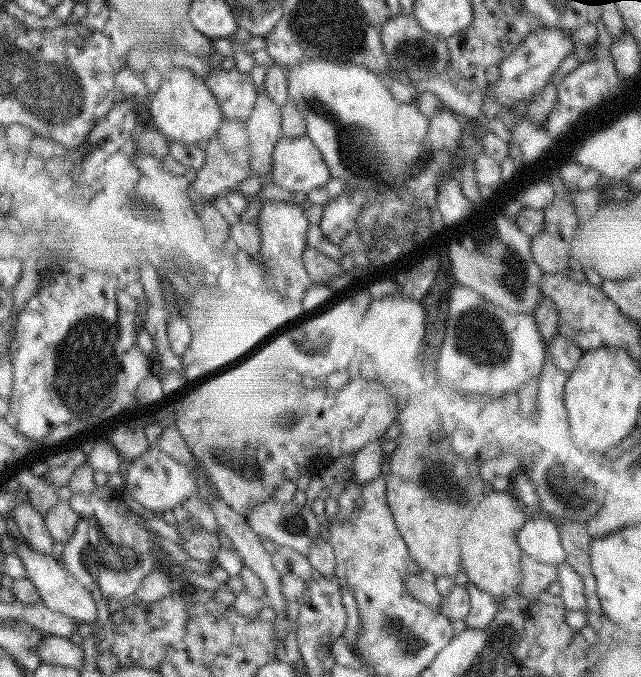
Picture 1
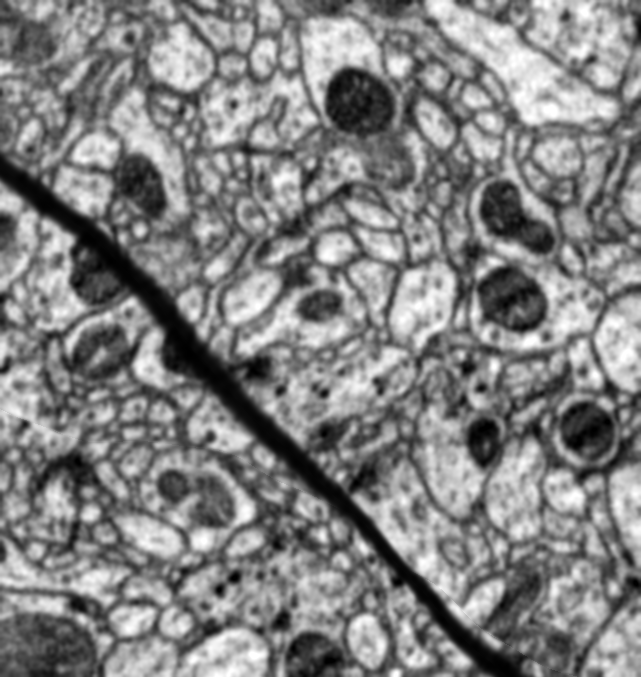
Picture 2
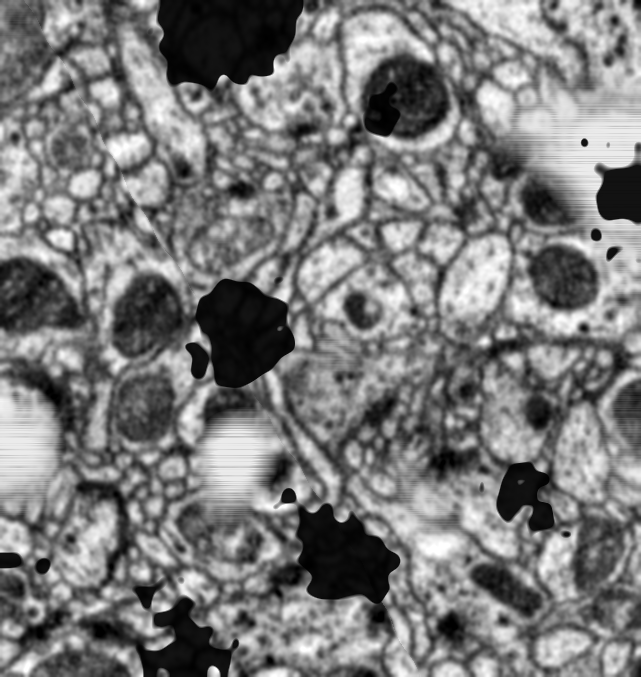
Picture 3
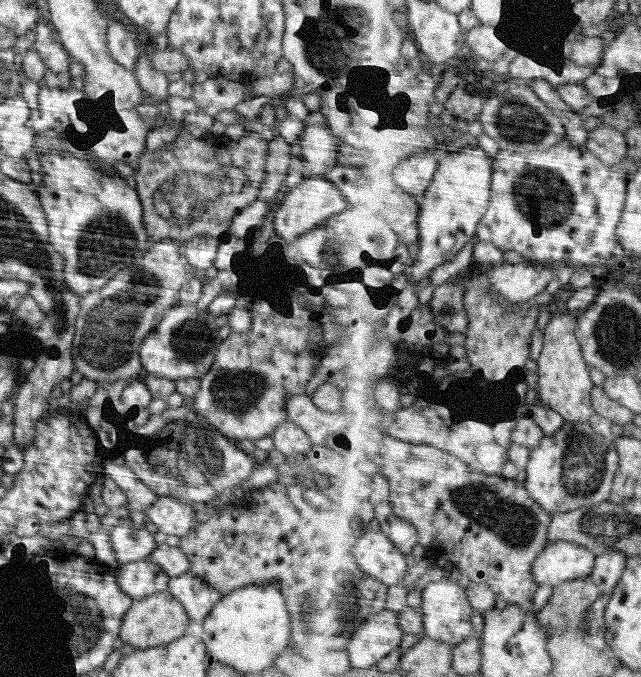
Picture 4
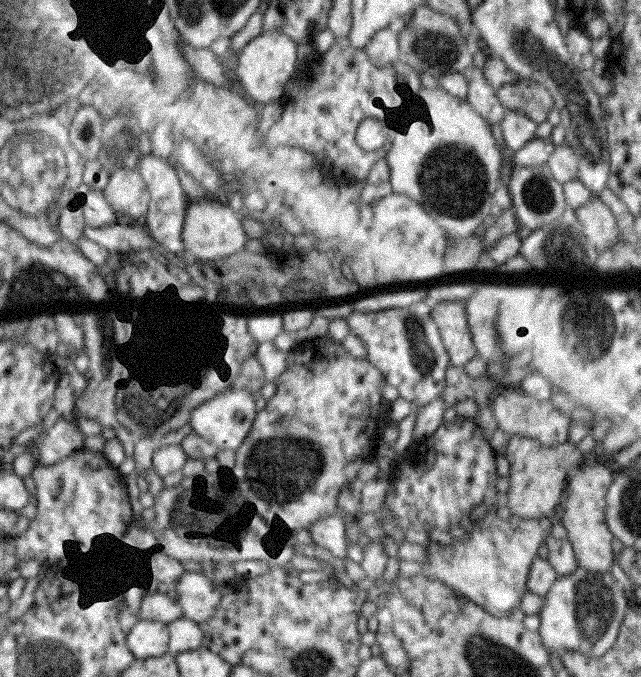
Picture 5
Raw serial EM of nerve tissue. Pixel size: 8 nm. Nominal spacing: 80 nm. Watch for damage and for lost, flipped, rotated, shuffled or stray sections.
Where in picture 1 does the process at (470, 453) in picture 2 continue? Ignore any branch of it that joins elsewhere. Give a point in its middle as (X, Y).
(431, 492)

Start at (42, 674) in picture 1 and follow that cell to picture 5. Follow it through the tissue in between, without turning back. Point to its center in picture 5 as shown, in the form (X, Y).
(148, 640)

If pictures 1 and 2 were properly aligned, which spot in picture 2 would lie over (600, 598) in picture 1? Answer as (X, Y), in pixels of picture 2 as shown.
(617, 543)

